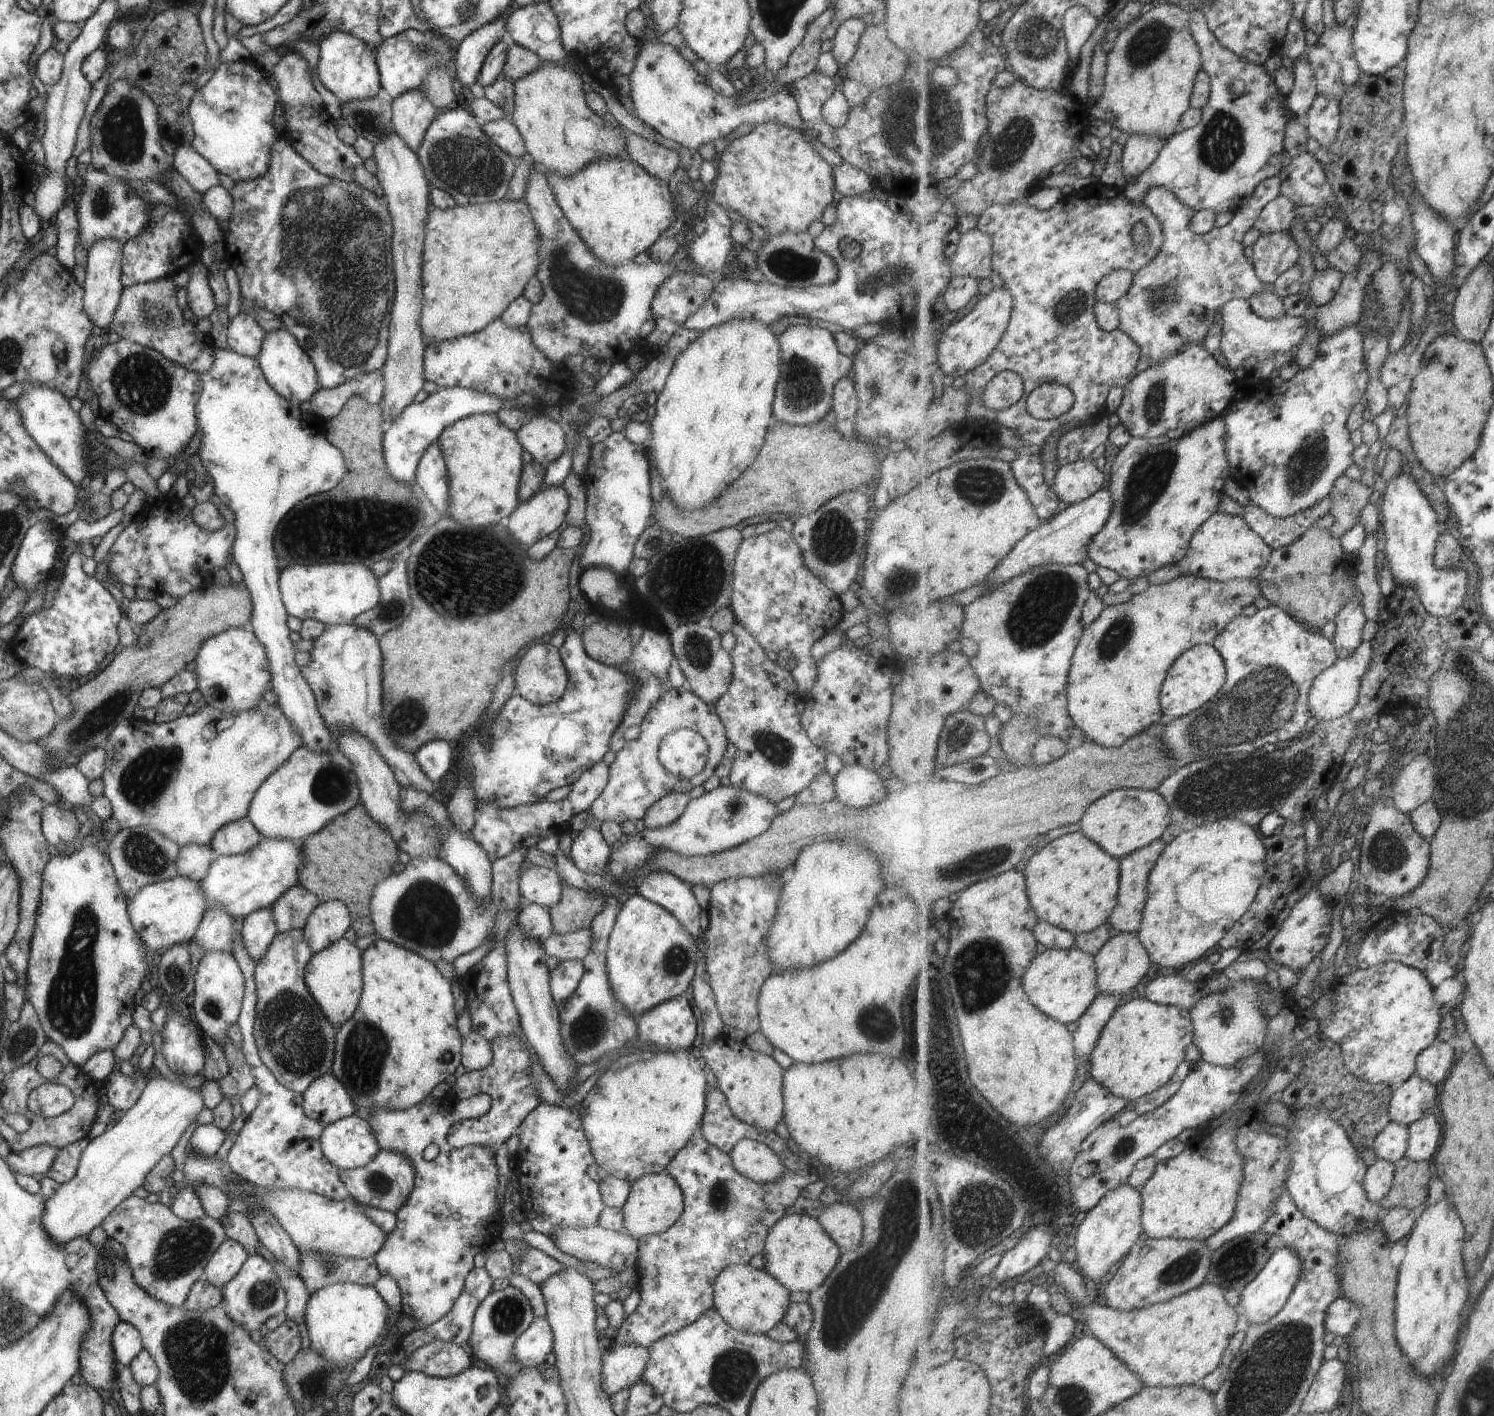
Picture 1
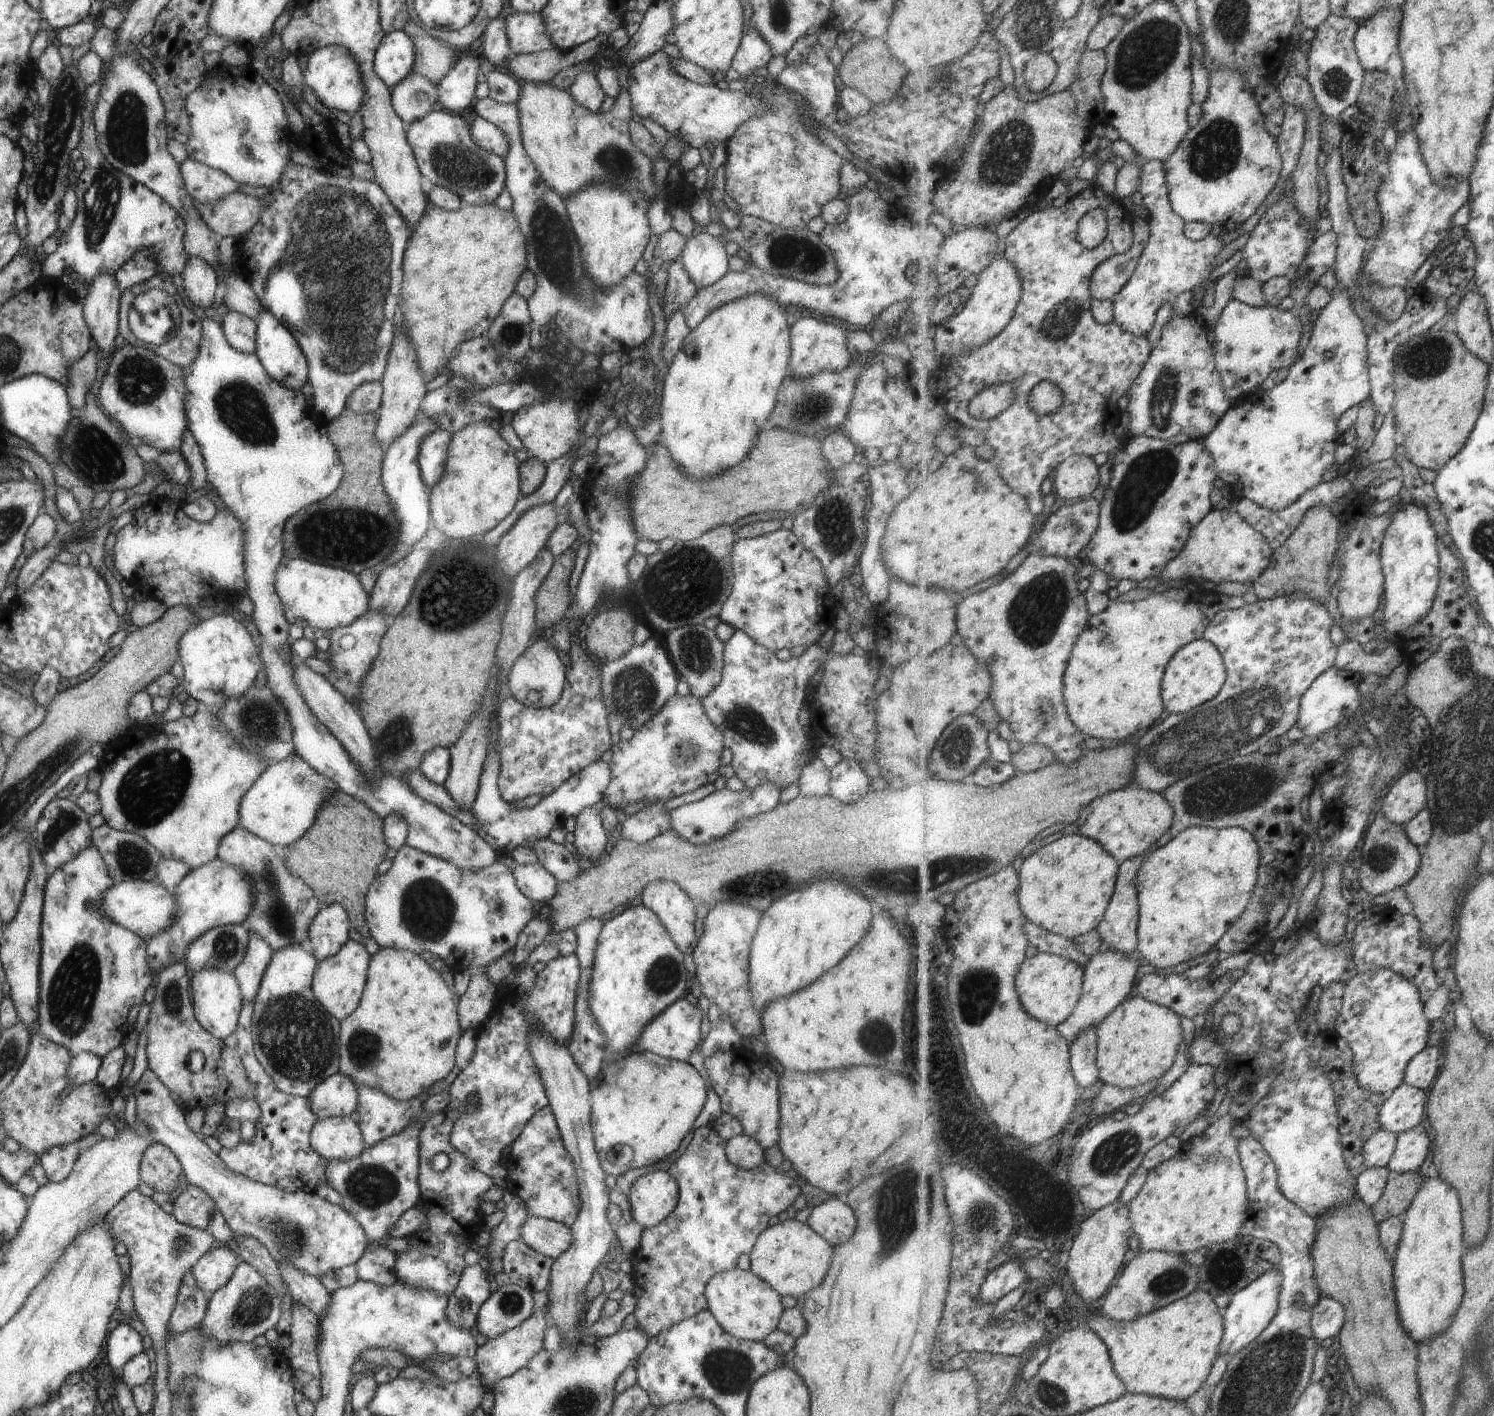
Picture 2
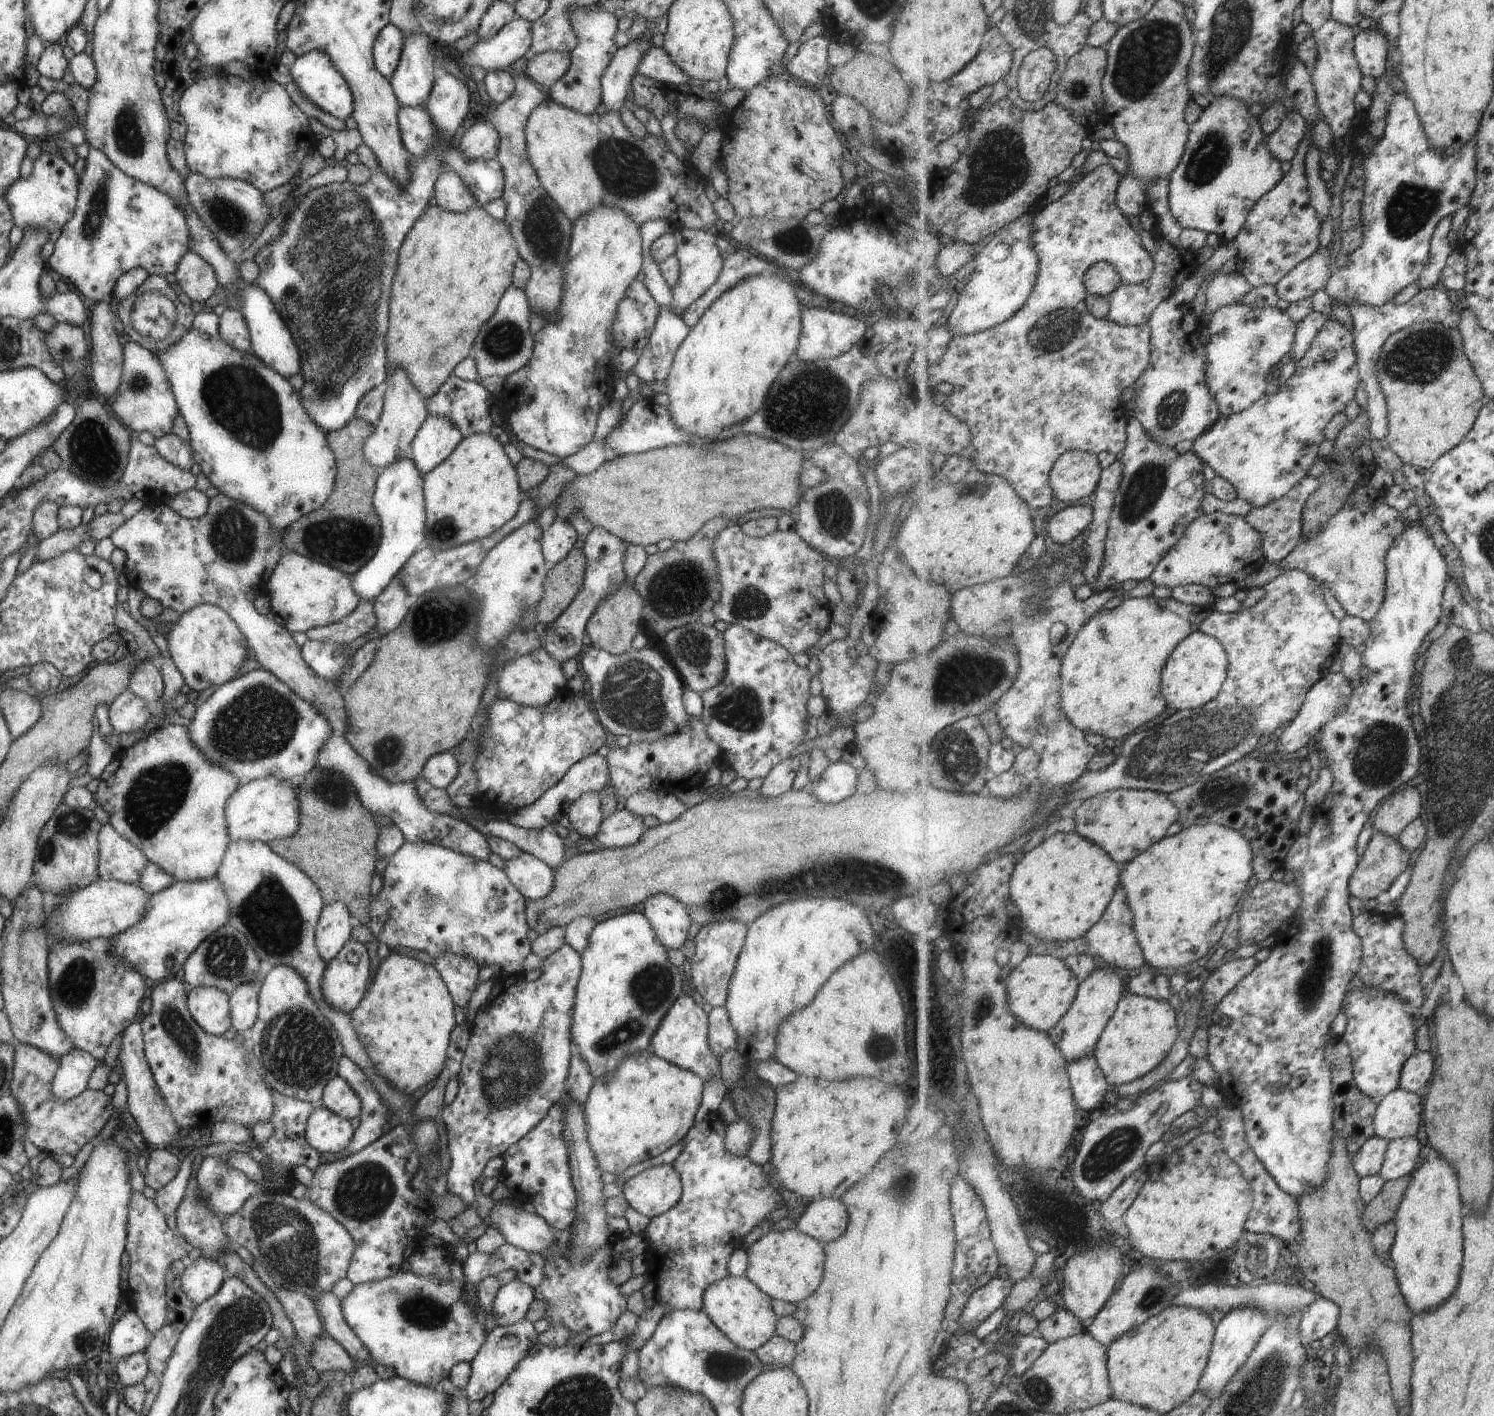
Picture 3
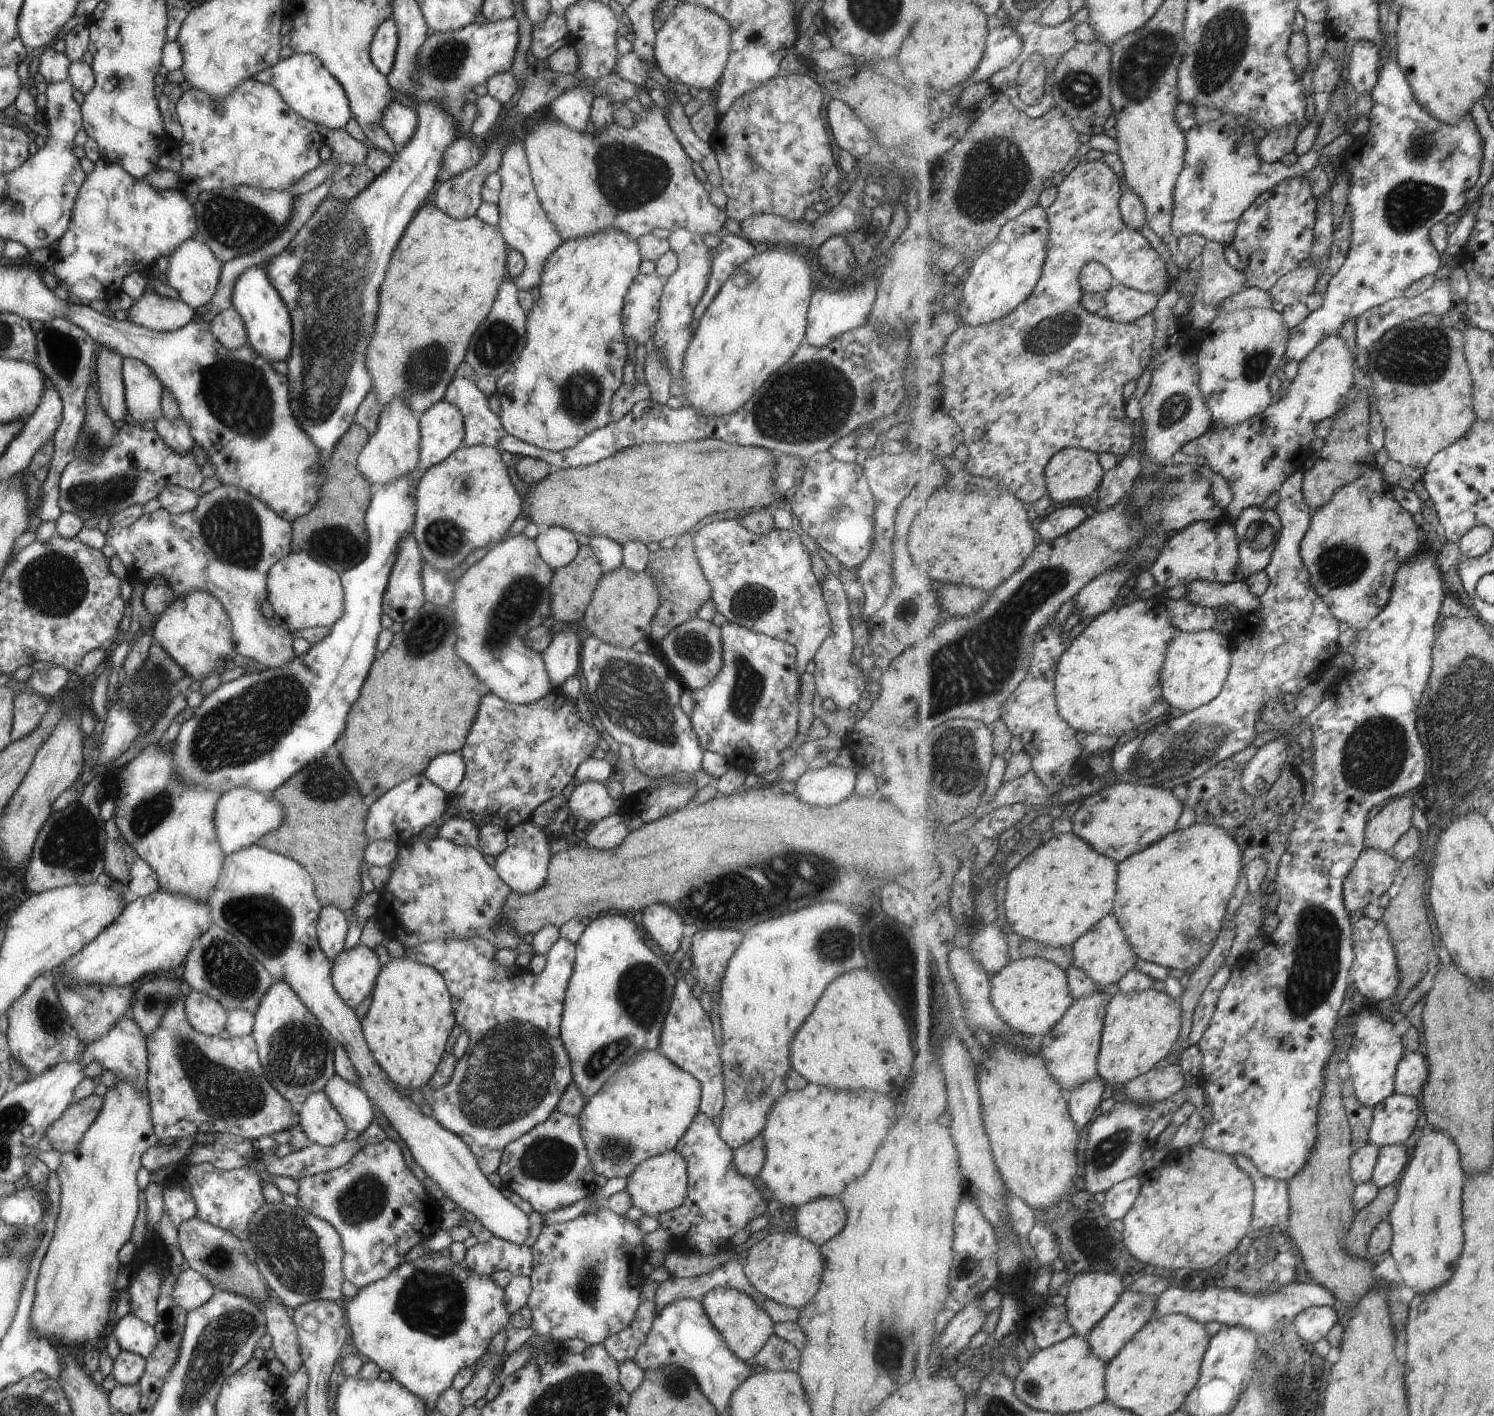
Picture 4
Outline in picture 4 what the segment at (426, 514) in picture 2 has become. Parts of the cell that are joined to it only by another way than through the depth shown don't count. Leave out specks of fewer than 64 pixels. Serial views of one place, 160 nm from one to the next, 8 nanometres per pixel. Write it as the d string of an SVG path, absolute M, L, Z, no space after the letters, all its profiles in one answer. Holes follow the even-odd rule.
M405 473L372 489L364 514L368 547L361 562L339 574L344 592L343 612L329 626L329 634L318 643L312 644L303 657L295 656L281 668L243 673L230 682L219 683L213 692L206 694L199 705L193 708L193 716L180 724L179 732L172 741L172 765L174 775L180 781L186 785L219 791L220 794L235 787L271 793L297 770L325 756L327 748L341 736L347 711L359 696L372 660L377 658L375 642L382 629L382 594L400 542L412 532L414 525L416 508L413 488L410 473Z

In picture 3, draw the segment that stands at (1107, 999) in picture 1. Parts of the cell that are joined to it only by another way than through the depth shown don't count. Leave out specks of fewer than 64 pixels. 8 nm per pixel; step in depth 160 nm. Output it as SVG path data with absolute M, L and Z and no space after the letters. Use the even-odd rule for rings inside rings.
M1095 1053L1068 1064L1069 1080L1076 1103L1084 1111L1091 1111L1103 1103L1103 1097L1112 1086L1107 1082Z

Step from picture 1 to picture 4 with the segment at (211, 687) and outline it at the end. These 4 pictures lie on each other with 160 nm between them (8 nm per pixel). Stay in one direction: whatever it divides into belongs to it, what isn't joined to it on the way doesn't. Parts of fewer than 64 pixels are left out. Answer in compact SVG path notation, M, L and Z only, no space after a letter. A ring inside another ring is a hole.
M193 591L174 597L155 620L149 634L185 675L201 682L207 675L217 673L215 670L234 655L231 625L227 613L213 595Z

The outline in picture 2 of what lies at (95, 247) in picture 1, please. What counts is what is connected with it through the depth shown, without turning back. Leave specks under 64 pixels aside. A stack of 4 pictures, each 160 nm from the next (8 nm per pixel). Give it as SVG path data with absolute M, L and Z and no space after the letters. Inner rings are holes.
M97 273L90 280L89 290L83 299L82 315L101 358L115 350L113 340L118 334L118 300L121 293L114 275Z

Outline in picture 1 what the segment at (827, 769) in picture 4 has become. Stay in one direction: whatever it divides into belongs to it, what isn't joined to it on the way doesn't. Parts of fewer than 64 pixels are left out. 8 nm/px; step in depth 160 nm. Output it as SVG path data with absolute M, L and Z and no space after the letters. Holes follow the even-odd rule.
M858 764L841 767L832 781L835 800L854 809L875 804L889 792L875 771Z

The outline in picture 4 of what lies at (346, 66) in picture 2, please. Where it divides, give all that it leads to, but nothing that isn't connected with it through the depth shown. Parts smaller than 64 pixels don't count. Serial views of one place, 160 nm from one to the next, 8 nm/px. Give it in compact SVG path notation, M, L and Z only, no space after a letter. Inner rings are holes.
M292 53L286 59L278 59L274 65L254 74L252 79L276 88L292 111L316 125L340 129L352 117L343 87L311 53Z

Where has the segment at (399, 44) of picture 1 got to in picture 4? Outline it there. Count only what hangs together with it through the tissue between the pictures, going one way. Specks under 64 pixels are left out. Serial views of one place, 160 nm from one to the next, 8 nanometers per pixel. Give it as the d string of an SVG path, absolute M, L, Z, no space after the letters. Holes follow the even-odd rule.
M389 17L383 20L373 33L369 49L373 66L385 76L392 67L397 43L398 30L395 21Z

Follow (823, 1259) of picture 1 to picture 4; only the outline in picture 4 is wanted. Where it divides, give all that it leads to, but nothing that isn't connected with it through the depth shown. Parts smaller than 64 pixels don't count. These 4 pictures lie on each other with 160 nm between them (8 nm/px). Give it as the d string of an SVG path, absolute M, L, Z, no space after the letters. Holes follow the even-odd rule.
M797 1233L768 1234L747 1249L743 1274L757 1292L767 1298L799 1309L811 1300L822 1274L822 1258L818 1246Z

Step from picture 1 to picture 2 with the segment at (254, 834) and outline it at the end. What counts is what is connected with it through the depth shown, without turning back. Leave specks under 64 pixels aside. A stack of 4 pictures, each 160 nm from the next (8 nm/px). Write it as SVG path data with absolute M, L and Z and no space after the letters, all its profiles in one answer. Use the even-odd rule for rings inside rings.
M235 826L221 837L216 857L241 869L252 884L251 912L242 922L249 932L262 936L272 950L279 950L288 944L306 944L310 920L317 914L320 904L305 881L285 868L278 847L243 827Z

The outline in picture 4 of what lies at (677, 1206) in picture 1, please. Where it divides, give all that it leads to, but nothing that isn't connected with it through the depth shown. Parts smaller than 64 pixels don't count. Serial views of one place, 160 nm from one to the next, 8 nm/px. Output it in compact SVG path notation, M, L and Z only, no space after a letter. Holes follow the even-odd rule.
M667 1151L645 1159L626 1176L624 1188L633 1207L645 1215L656 1216L660 1212L675 1208L687 1192L686 1162L675 1151Z

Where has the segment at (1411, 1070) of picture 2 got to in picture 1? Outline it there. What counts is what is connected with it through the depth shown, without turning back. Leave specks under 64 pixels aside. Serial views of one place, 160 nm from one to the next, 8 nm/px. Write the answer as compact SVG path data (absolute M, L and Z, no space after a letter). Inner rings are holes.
M1439 1039L1417 1057L1416 1074L1439 1087L1455 1066L1453 1045Z

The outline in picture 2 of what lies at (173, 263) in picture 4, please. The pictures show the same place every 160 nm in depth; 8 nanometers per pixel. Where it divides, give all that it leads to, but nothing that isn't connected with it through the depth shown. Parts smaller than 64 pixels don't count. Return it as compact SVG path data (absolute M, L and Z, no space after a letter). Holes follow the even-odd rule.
M187 257L180 277L183 290L194 306L207 308L213 302L215 270L201 257Z

